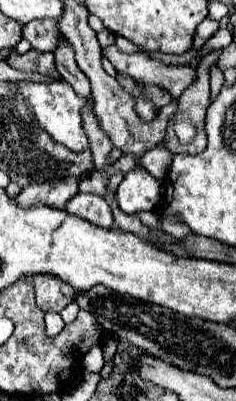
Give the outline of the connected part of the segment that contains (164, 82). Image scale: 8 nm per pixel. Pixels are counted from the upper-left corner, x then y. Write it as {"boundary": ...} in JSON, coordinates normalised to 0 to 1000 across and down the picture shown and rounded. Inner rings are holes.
{"boundary":[[[487,112],[436,122],[436,137],[479,157],[479,167],[513,182],[555,187],[581,202],[614,202],[631,212],[674,212],[708,232],[725,232],[733,247],[750,247],[775,222],[792,222],[826,202],[826,172],[792,162],[691,162],[682,152],[657,152],[623,142],[614,132],[564,132],[530,137]]]}

